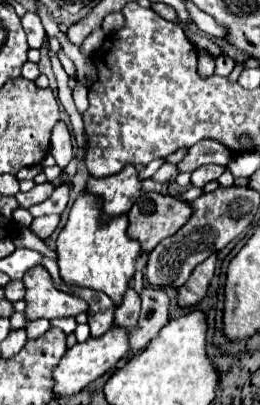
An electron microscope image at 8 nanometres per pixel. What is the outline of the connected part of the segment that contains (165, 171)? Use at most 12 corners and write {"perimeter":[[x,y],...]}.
{"perimeter":[[164,163],[152,175],[156,183],[166,183],[174,173],[176,165]]}

